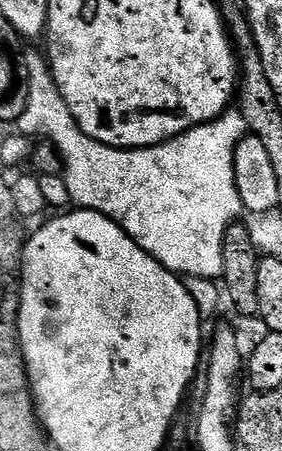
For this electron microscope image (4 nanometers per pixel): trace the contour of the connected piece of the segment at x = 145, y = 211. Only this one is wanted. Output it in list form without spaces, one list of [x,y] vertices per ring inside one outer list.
[[[39,55],[25,56],[30,78],[28,105],[24,105],[24,113],[16,117],[19,129],[26,135],[36,135],[39,140],[51,142],[58,150],[62,157],[71,204],[75,208],[95,211],[108,217],[113,223],[120,225],[120,229],[124,229],[124,233],[128,233],[128,237],[132,237],[132,241],[136,241],[136,245],[140,245],[140,249],[147,251],[160,265],[184,277],[185,289],[196,303],[197,312],[203,321],[210,321],[220,305],[222,291],[219,284],[217,287],[208,279],[217,280],[221,276],[226,231],[241,216],[238,214],[243,214],[244,211],[234,172],[236,145],[248,134],[244,117],[237,109],[230,109],[211,123],[194,127],[167,143],[156,144],[155,147],[106,147],[100,141],[88,137],[88,133],[84,133],[80,125],[76,125],[76,117],[72,117],[56,85],[49,62]]]

